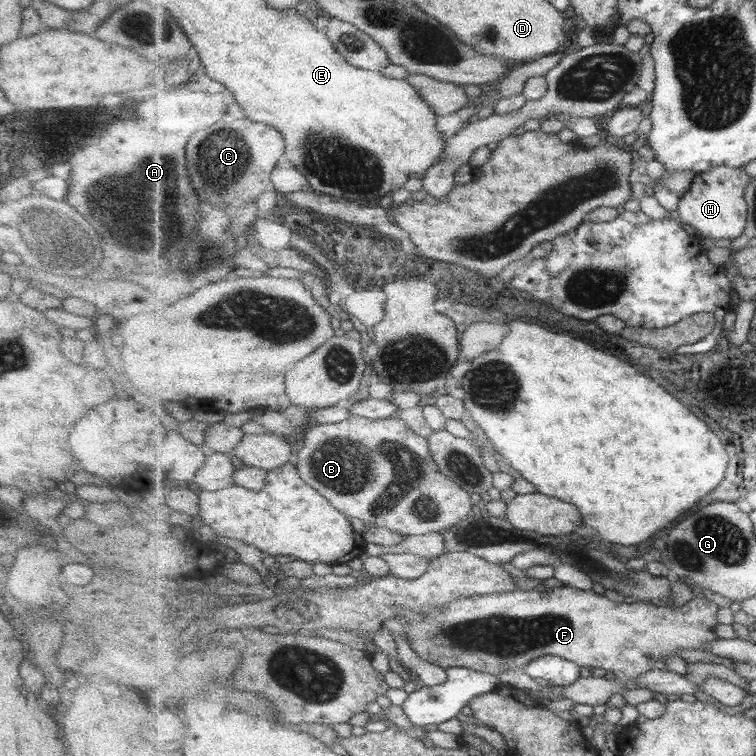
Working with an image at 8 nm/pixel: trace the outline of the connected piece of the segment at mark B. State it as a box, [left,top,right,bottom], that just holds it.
[296,416,476,536]

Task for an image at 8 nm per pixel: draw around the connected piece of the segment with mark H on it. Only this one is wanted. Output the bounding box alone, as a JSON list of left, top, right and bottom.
[679,167,753,240]

